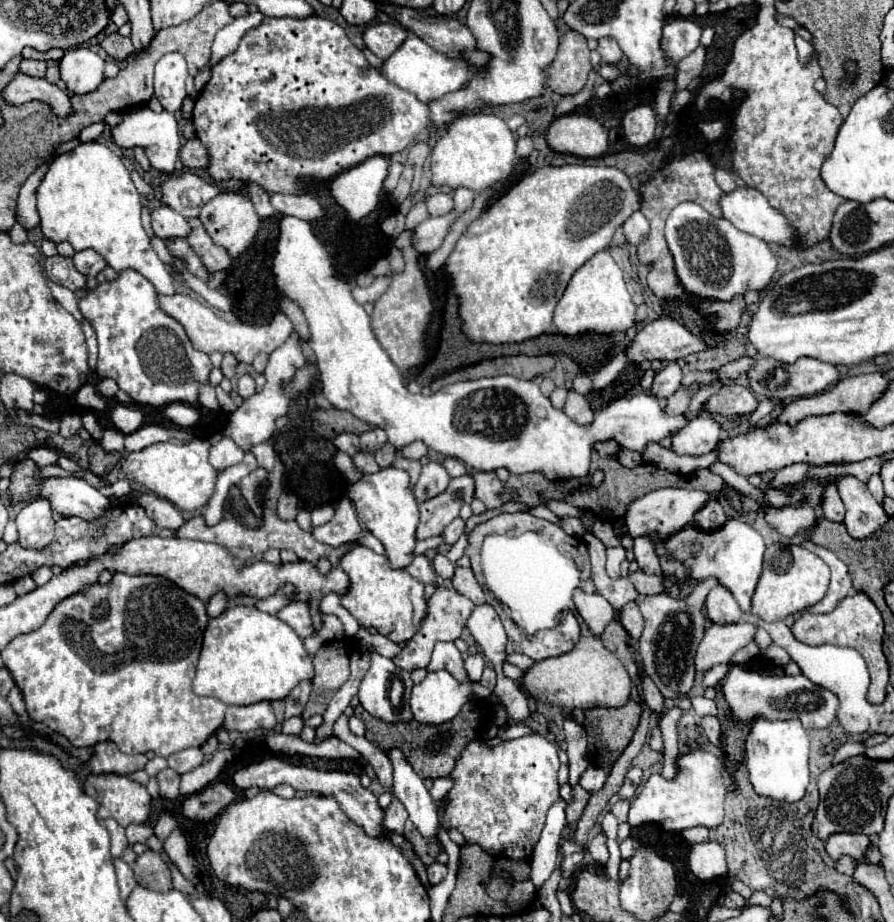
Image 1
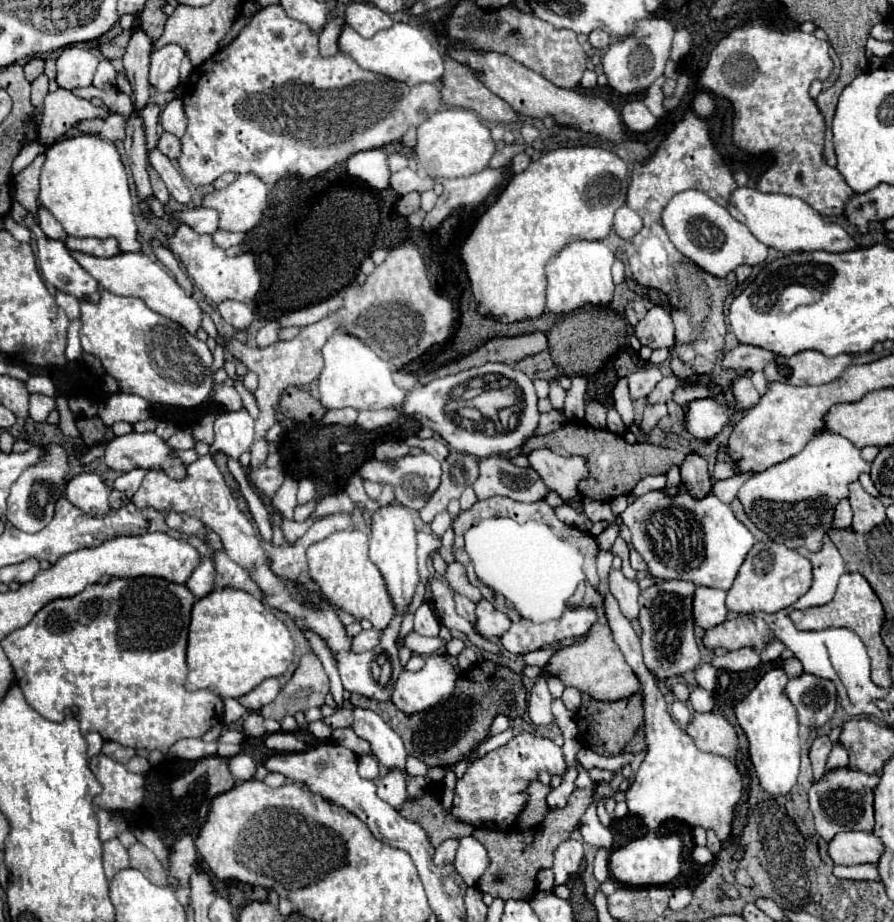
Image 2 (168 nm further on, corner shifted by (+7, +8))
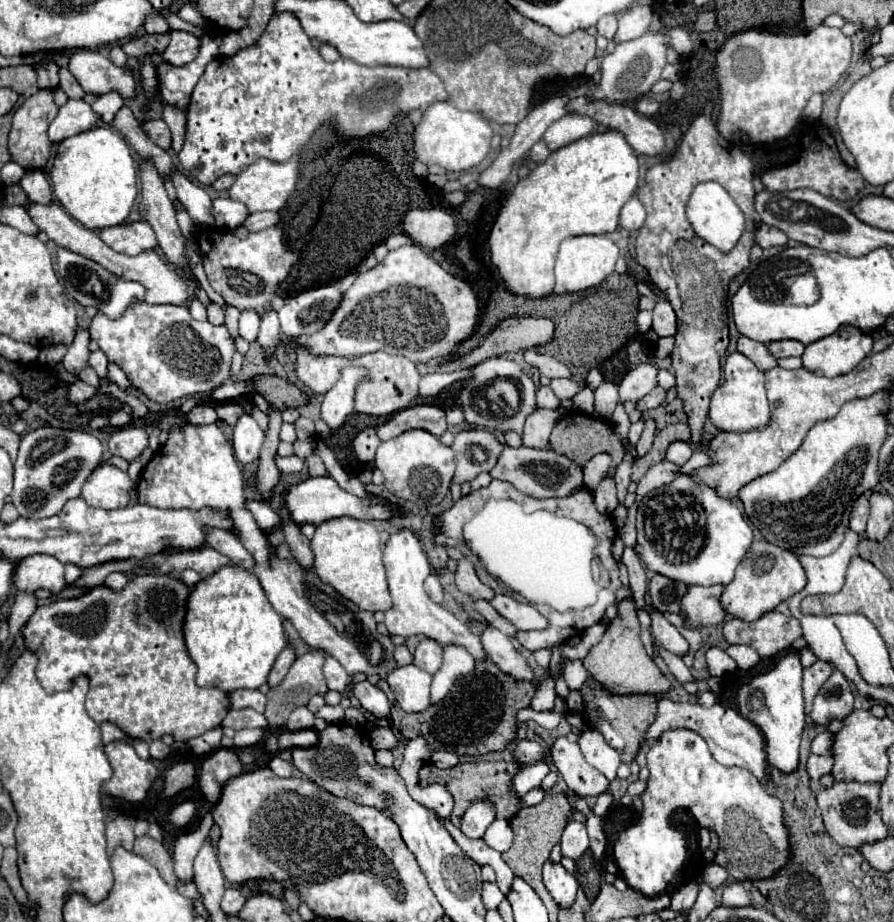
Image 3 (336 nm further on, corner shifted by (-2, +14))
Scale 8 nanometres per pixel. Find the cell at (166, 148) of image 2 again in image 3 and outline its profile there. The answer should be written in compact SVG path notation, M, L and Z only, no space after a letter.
M145 119L141 121L141 127L155 145L159 145L161 149L171 149L171 133L163 119Z

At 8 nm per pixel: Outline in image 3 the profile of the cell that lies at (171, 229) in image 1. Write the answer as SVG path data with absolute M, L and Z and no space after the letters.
M219 197L213 201L213 215L221 231L235 231L249 217L249 209L241 201Z

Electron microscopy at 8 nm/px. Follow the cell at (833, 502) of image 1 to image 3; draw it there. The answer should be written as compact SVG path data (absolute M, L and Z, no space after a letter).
M861 495L861 497L855 501L855 505L853 505L849 527L851 527L855 533L865 535L867 519L869 519L869 499L867 499L867 495Z

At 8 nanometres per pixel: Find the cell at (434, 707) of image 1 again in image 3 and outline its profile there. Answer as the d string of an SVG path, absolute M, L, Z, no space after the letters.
M405 665L391 671L385 681L405 713L421 713L429 707L431 675L417 665Z

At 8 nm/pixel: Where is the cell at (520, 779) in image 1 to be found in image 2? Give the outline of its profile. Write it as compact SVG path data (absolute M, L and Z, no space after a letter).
M522 731L522 733L514 735L504 747L498 747L498 749L486 753L484 757L476 759L466 769L464 777L456 781L452 811L454 811L454 815L458 815L458 819L462 819L464 823L470 823L476 829L496 829L502 833L518 831L518 815L522 813L522 807L526 805L526 787L532 781L538 781L538 775L542 771L550 771L554 775L554 773L564 773L564 769L566 769L566 761L564 761L562 749L558 745L554 745L552 739Z

